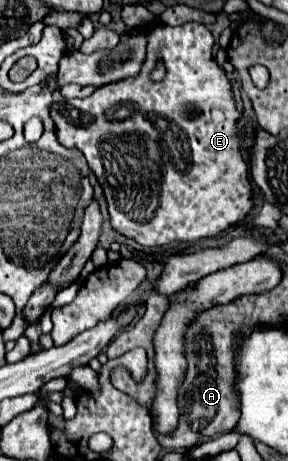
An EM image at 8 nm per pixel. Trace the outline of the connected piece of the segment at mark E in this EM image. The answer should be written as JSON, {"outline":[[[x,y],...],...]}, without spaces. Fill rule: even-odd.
{"outline":[[[187,22],[181,26],[167,26],[167,24],[153,24],[147,28],[149,30],[149,44],[147,44],[147,60],[141,68],[141,74],[133,80],[121,80],[115,84],[107,84],[103,88],[97,88],[89,98],[75,98],[75,100],[61,100],[57,104],[53,104],[51,108],[51,116],[55,120],[55,128],[57,128],[57,138],[63,146],[67,148],[77,148],[83,152],[83,156],[89,162],[91,172],[97,176],[97,182],[103,188],[105,200],[107,200],[107,208],[109,208],[109,216],[111,216],[111,226],[113,230],[117,230],[119,234],[123,234],[125,238],[133,238],[135,242],[139,242],[141,246],[163,246],[169,244],[173,240],[183,240],[183,242],[191,242],[191,240],[199,240],[199,238],[211,238],[221,234],[223,230],[227,230],[229,226],[241,222],[243,218],[249,216],[251,208],[253,208],[253,186],[249,180],[249,162],[247,158],[241,154],[241,142],[245,138],[245,130],[237,128],[239,116],[241,112],[235,106],[235,98],[231,92],[231,82],[227,78],[227,74],[223,72],[223,68],[213,60],[213,36],[211,32],[197,22]],[[159,54],[163,54],[163,66],[167,70],[163,80],[153,80],[151,72],[159,62]]]}

